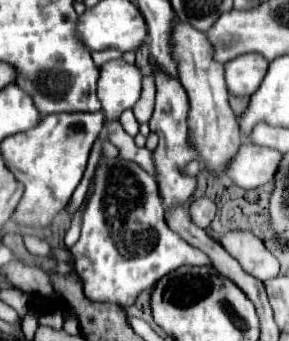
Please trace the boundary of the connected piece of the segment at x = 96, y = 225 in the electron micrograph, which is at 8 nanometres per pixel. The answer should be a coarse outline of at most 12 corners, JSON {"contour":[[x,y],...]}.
{"contour":[[99,162],[71,254],[85,296],[133,304],[209,256],[167,228],[157,182]]}

